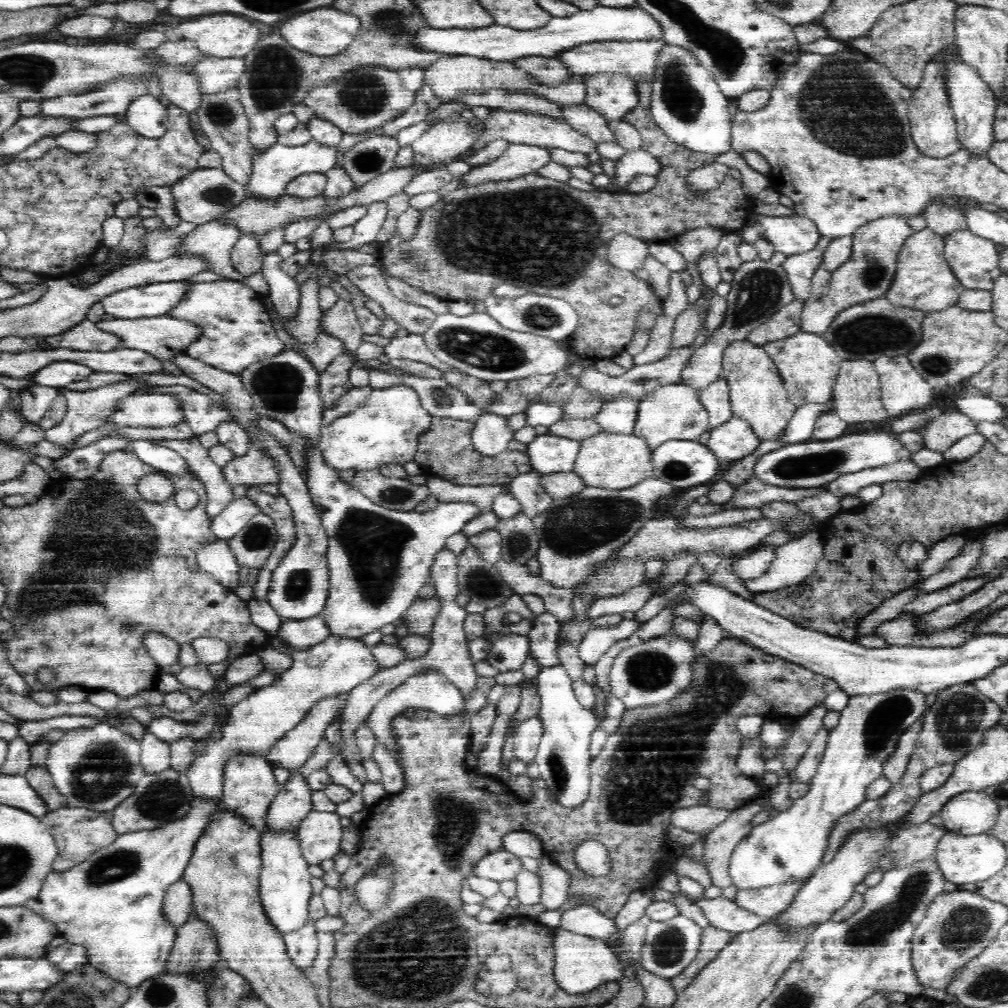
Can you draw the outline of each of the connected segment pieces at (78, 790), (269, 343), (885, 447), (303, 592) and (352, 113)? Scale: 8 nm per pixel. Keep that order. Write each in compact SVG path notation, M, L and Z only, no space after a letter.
M106 721L89 728L67 731L59 742L50 747L44 764L54 787L66 798L66 807L84 807L100 813L114 811L121 802L135 794L138 782L147 776L141 764L141 740L122 733Z
M225 279L194 283L187 298L168 316L188 320L201 327L200 336L185 351L188 356L239 376L251 364L272 358L286 348L268 315L266 303L267 299L262 294L244 286L241 281Z
M887 430L876 432L852 432L830 440L808 440L790 443L780 449L762 455L754 465L758 479L786 488L812 488L823 486L843 474L860 472L864 468L878 468L890 462L910 461L912 453L900 439Z
M262 427L248 431L247 436L250 446L259 448L265 456L273 460L277 476L280 477L280 482L277 483L279 494L282 494L291 506L296 531L296 542L282 557L278 566L271 570L271 585L266 600L284 620L302 620L320 615L325 609L329 595L329 568L326 558L329 541L320 522L321 514L313 505L305 477L292 459L288 446L284 445L274 433L263 430Z
M364 65L345 73L332 82L311 89L304 97L303 103L315 112L315 116L328 119L343 129L343 134L363 134L384 126L385 122L399 117L410 109L416 93L408 90L396 71L375 66Z

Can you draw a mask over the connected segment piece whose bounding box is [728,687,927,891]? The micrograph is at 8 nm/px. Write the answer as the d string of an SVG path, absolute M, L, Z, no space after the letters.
M897 687L881 691L880 694L852 695L848 706L841 710L836 728L830 731L828 746L816 775L810 780L810 788L802 798L792 801L792 806L775 814L768 822L753 827L733 850L728 867L732 884L738 889L753 890L757 887L782 885L790 880L808 878L822 865L824 852L829 849L829 830L834 828L841 816L854 811L866 800L867 787L879 777L883 777L882 766L893 754L898 739L906 729L914 725L926 710L927 695L910 687Z

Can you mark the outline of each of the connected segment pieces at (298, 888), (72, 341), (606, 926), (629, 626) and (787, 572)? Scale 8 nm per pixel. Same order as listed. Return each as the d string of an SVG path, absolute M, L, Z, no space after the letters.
M263 830L260 838L262 870L260 873L260 899L271 922L280 930L288 934L298 930L306 922L310 922L308 912L312 898L310 880L313 876L308 871L308 862L303 857L302 847L299 845L299 830Z
M87 319L82 320L80 323L71 330L47 337L45 344L49 344L49 348L45 350L64 350L64 348L68 348L69 350L82 350L83 352L109 352L110 350L123 348L123 343L118 336L98 328L96 324Z
M578 906L578 908L564 910L559 926L574 934L603 940L622 961L626 947L622 935L618 933L616 921L598 912L595 907Z
M622 619L617 625L611 627L592 626L583 640L579 642L579 657L585 665L594 665L604 652L606 652L618 640L630 638L638 628L640 622L636 619Z
M812 531L778 548L776 560L768 570L758 578L746 579L745 587L753 593L763 593L797 585L814 572L822 555L822 533Z

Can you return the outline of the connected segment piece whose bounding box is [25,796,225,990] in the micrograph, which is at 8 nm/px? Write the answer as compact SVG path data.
M196 796L190 804L190 810L186 816L180 819L170 820L164 827L154 828L153 830L130 831L126 834L120 834L112 844L97 850L92 853L84 862L73 866L70 870L64 872L52 872L48 874L45 879L41 892L32 899L28 899L25 905L35 911L36 914L44 915L46 919L50 919L58 927L58 935L64 936L66 940L72 944L80 944L87 950L87 959L96 970L103 971L110 978L116 979L118 982L126 985L131 990L138 988L144 981L152 980L158 974L167 970L167 964L171 956L171 950L174 948L176 938L178 938L178 927L176 923L170 923L164 917L163 900L167 897L167 891L172 884L179 882L182 879L183 872L187 868L188 861L191 860L192 853L194 853L195 846L202 834L207 831L212 822L215 821L217 813L222 813L224 810L222 798L219 797L199 797Z

